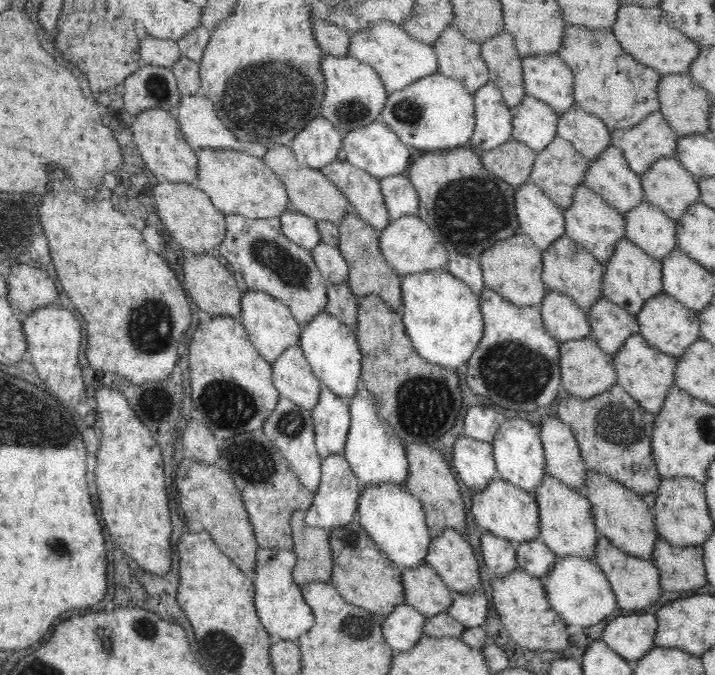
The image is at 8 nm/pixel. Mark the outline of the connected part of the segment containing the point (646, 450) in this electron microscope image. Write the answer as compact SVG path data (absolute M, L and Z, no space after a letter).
M620 385L588 399L568 394L559 401L558 418L571 427L588 469L608 475L639 496L656 492L661 484L661 476L652 458L654 415L641 408L637 400Z

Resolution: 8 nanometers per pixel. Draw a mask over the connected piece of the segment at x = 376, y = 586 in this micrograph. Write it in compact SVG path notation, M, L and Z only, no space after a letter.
M357 520L332 528L328 544L332 551L332 574L329 582L348 604L365 608L384 618L398 604L404 603L404 585L400 582L402 567L390 560Z

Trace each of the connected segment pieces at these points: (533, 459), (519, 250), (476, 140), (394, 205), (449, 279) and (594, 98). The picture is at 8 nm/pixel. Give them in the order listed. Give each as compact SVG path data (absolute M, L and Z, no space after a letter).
M520 418L502 420L491 444L499 478L528 493L533 493L541 486L547 472L544 468L544 447L540 442L538 426Z
M521 233L496 242L492 248L484 250L479 256L485 288L496 291L506 300L521 307L540 305L546 293L546 286L541 277L542 252L528 235Z
M489 82L472 95L475 130L469 147L478 152L490 151L512 139L513 110L504 102L501 90Z
M407 174L386 176L379 181L380 192L384 195L384 204L391 220L402 216L418 216L418 193Z
M426 270L400 277L401 318L404 330L422 359L456 370L479 348L484 319L479 296L448 270Z
M566 24L557 53L572 69L577 105L587 114L602 119L611 130L630 128L640 124L648 114L660 111L656 86L661 75L626 53L612 30Z

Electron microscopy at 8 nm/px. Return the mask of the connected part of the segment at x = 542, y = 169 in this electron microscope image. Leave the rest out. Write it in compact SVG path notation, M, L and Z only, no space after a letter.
M558 136L545 150L538 151L535 155L529 182L539 186L554 204L563 210L568 208L572 204L572 194L576 192L576 186L584 182L584 174L588 170L589 160L582 157L569 140L564 140Z

